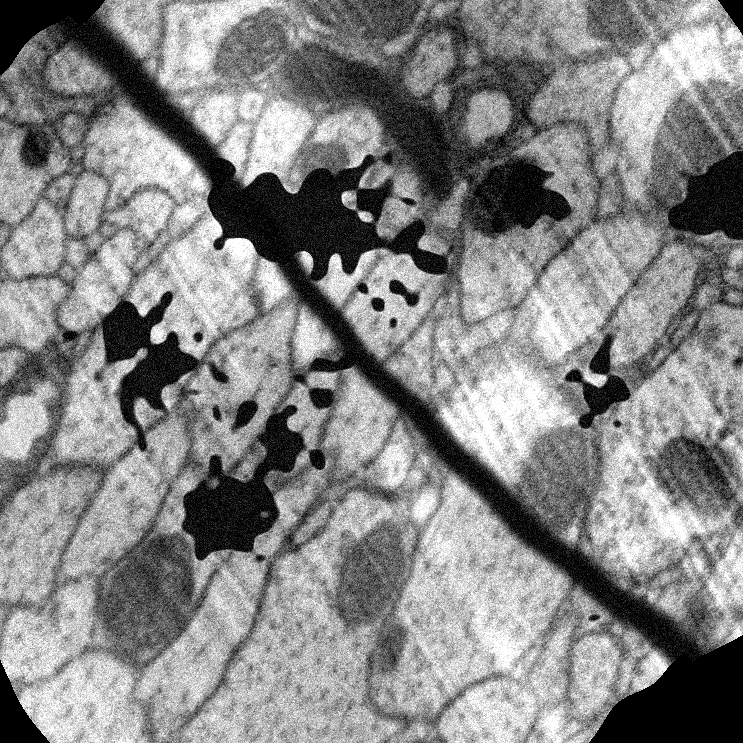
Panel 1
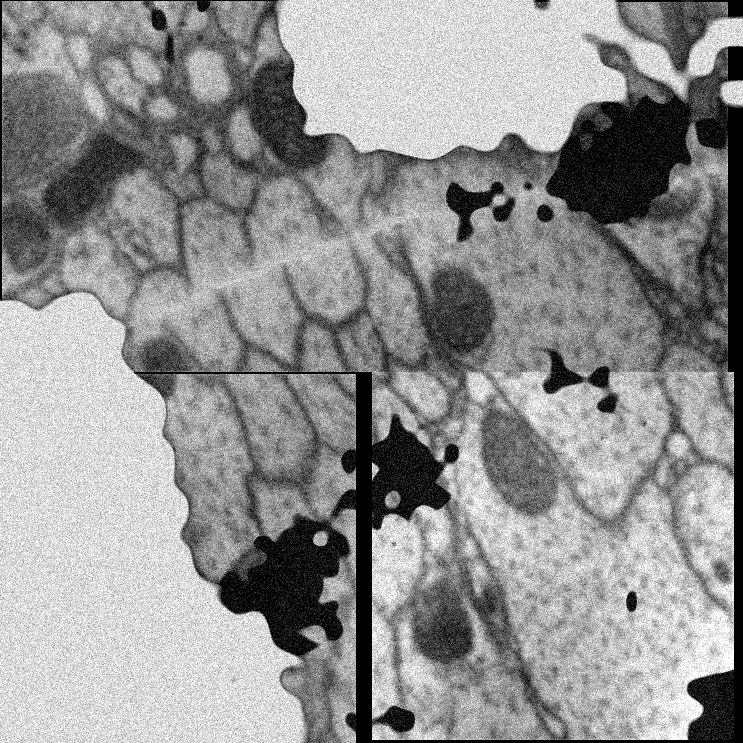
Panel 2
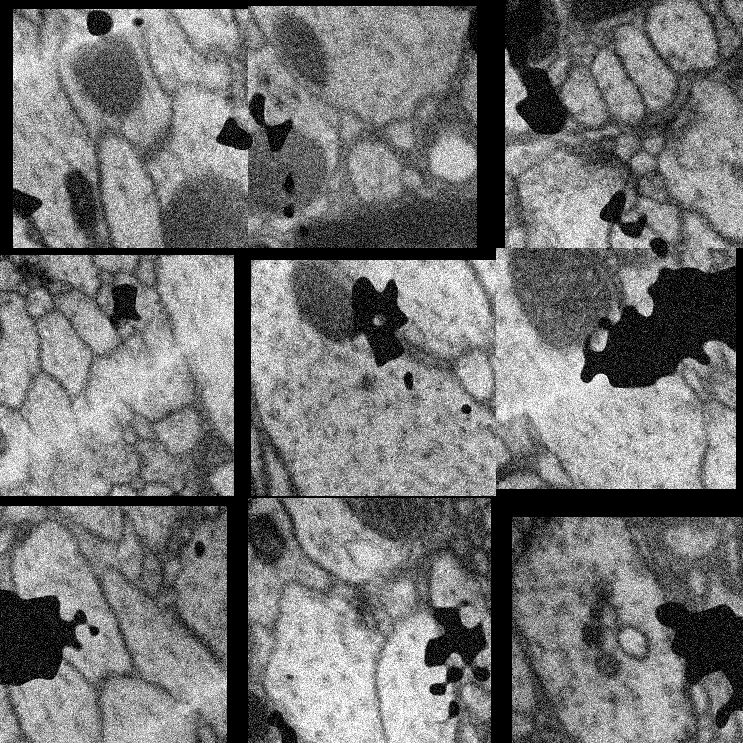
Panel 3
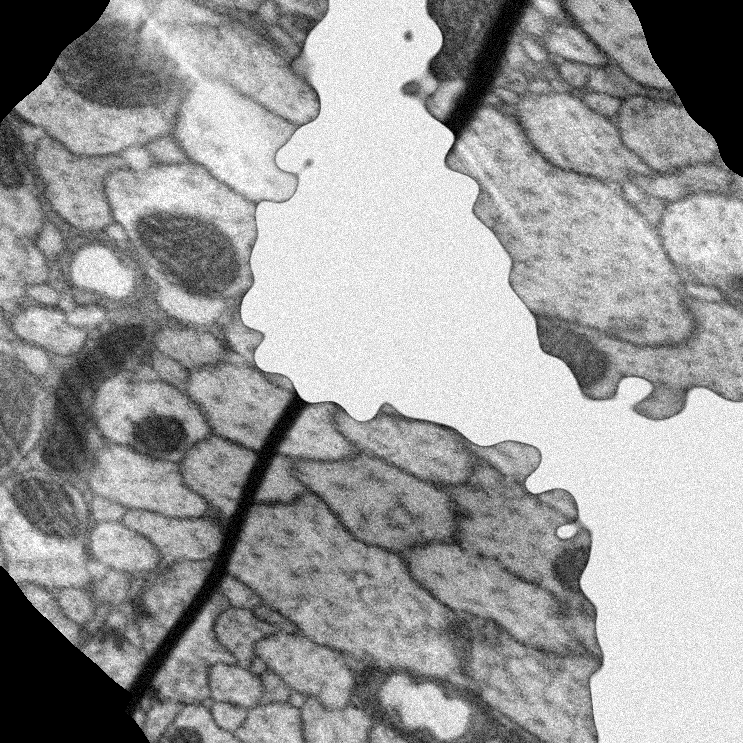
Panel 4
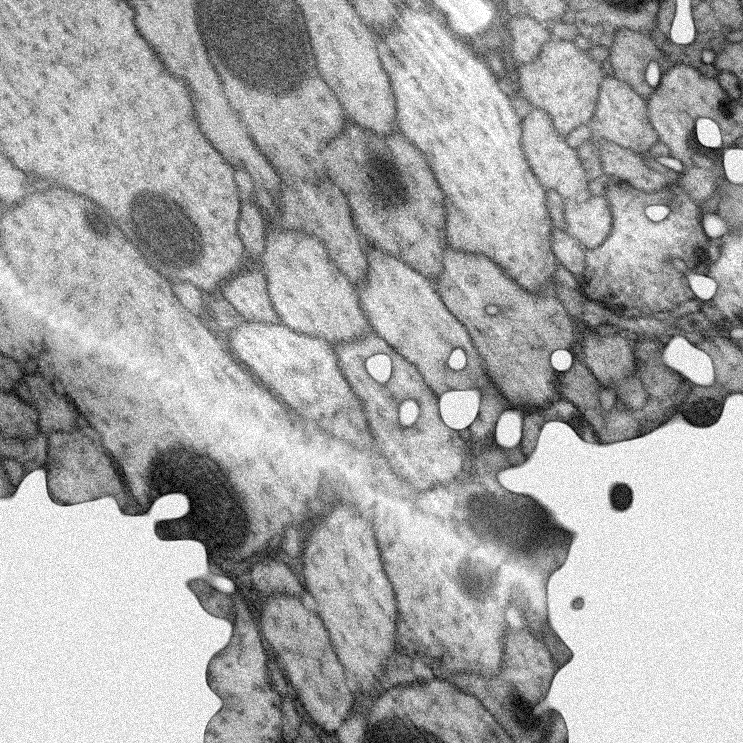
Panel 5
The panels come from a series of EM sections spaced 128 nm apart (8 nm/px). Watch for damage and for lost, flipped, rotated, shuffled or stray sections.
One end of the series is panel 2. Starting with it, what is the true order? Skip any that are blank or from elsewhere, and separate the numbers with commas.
2, 4, 1, 5, 3

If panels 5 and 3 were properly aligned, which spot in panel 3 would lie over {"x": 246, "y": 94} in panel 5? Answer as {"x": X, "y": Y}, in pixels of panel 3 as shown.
{"x": 228, "y": 162}

